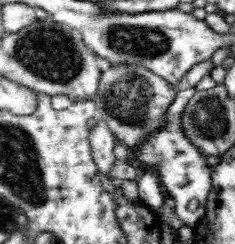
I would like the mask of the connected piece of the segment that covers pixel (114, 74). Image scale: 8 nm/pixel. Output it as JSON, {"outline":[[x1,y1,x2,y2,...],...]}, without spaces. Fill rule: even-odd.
{"outline":[[112,63,106,71,100,71,99,88,94,101,98,104,100,117,107,121,116,141,132,149,144,133,161,125,164,111,176,93,176,87,166,78,143,65]]}

